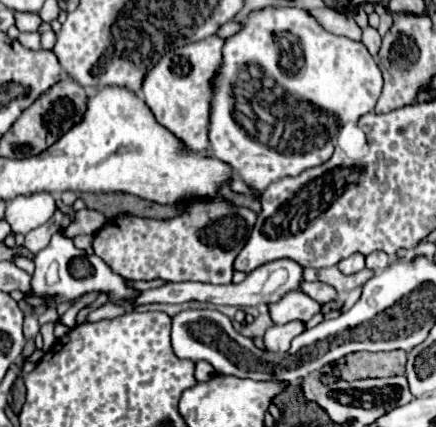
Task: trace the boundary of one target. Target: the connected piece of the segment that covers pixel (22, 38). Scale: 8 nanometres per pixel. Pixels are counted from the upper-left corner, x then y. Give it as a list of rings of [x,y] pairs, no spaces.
[[[20,32],[17,39],[24,47],[36,50],[36,43],[40,43],[40,34],[38,32]]]

